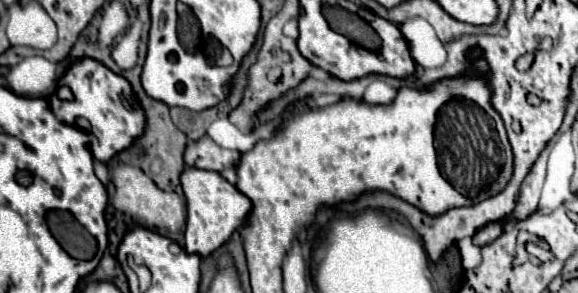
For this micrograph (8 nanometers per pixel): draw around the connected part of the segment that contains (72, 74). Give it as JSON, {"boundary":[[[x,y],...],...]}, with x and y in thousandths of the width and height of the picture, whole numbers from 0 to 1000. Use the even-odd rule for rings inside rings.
{"boundary":[[[140,201],[123,222],[123,235],[102,270],[100,287],[116,290],[130,338],[107,345],[97,324],[85,334],[85,358],[99,406],[114,420],[130,420],[137,399],[147,399],[157,420],[157,522],[168,549],[189,556],[202,522],[223,509],[234,474],[251,454],[251,379],[237,345],[223,276],[164,201]]]}

